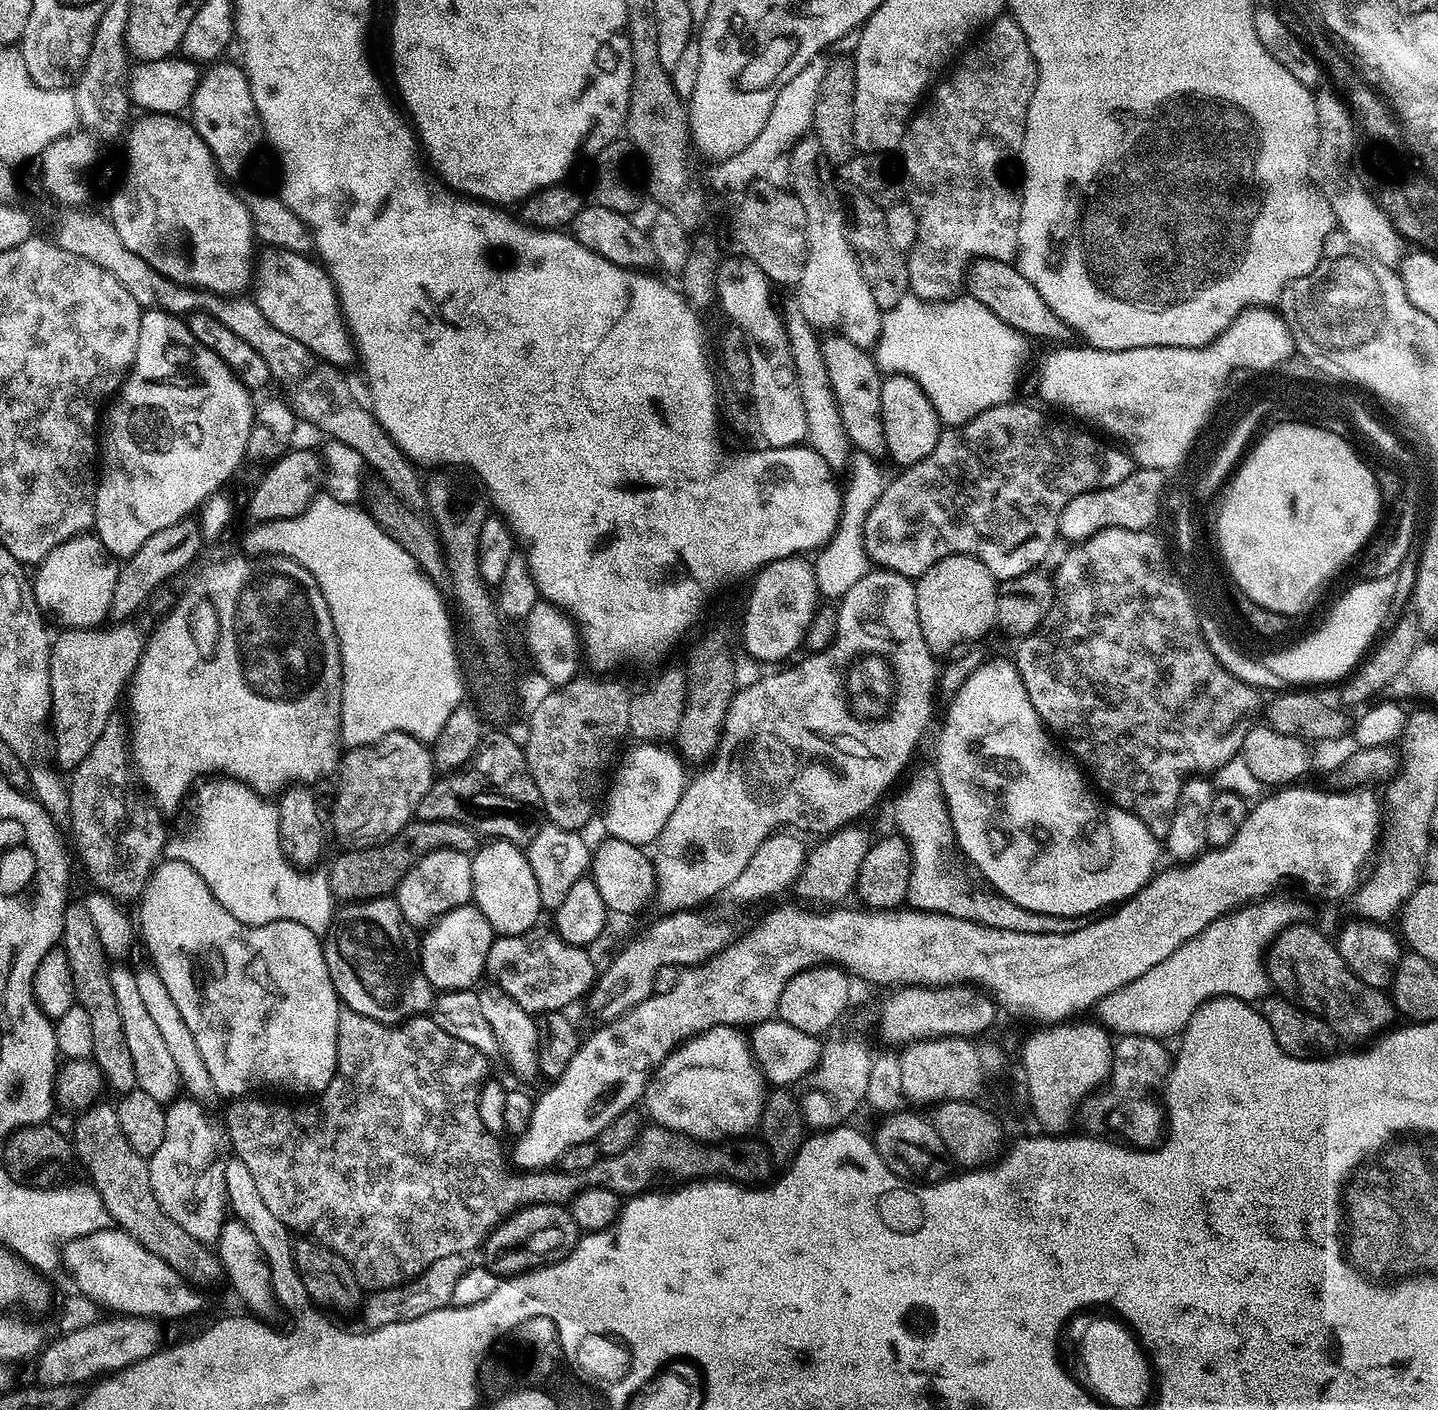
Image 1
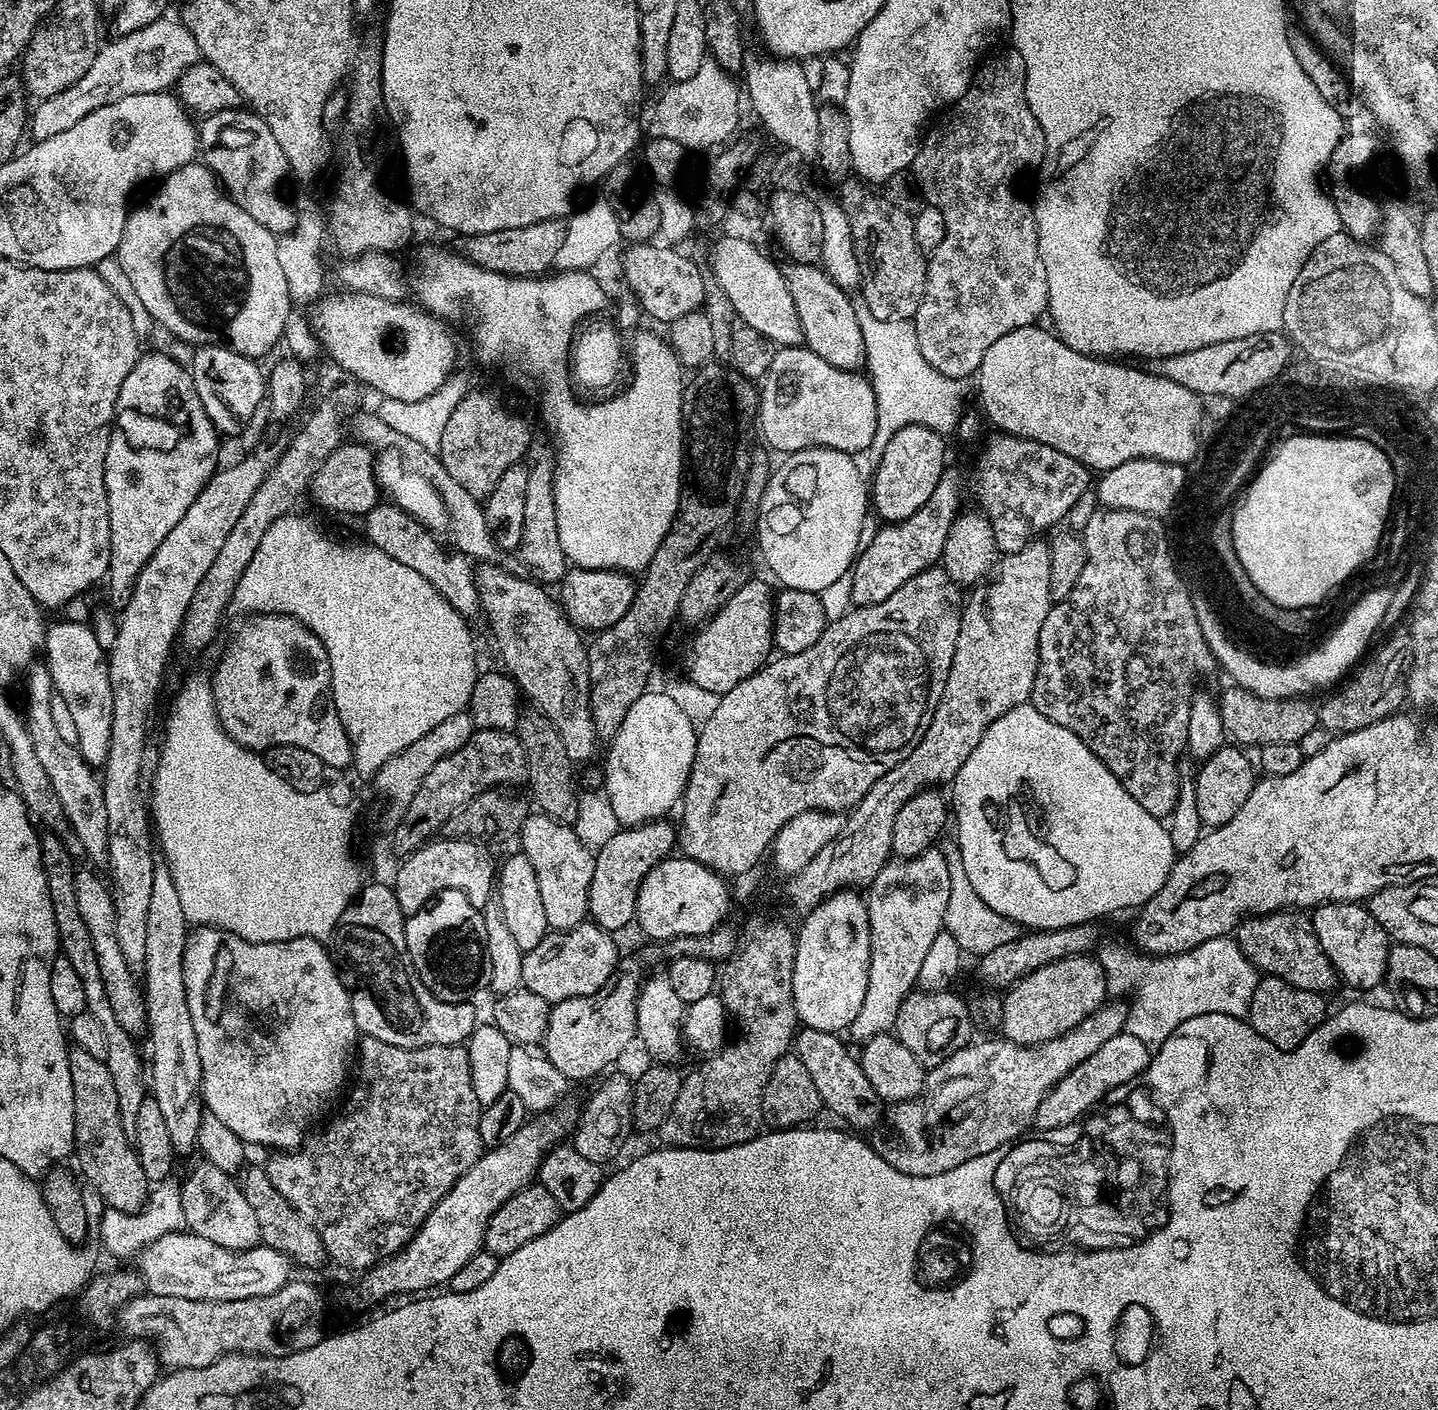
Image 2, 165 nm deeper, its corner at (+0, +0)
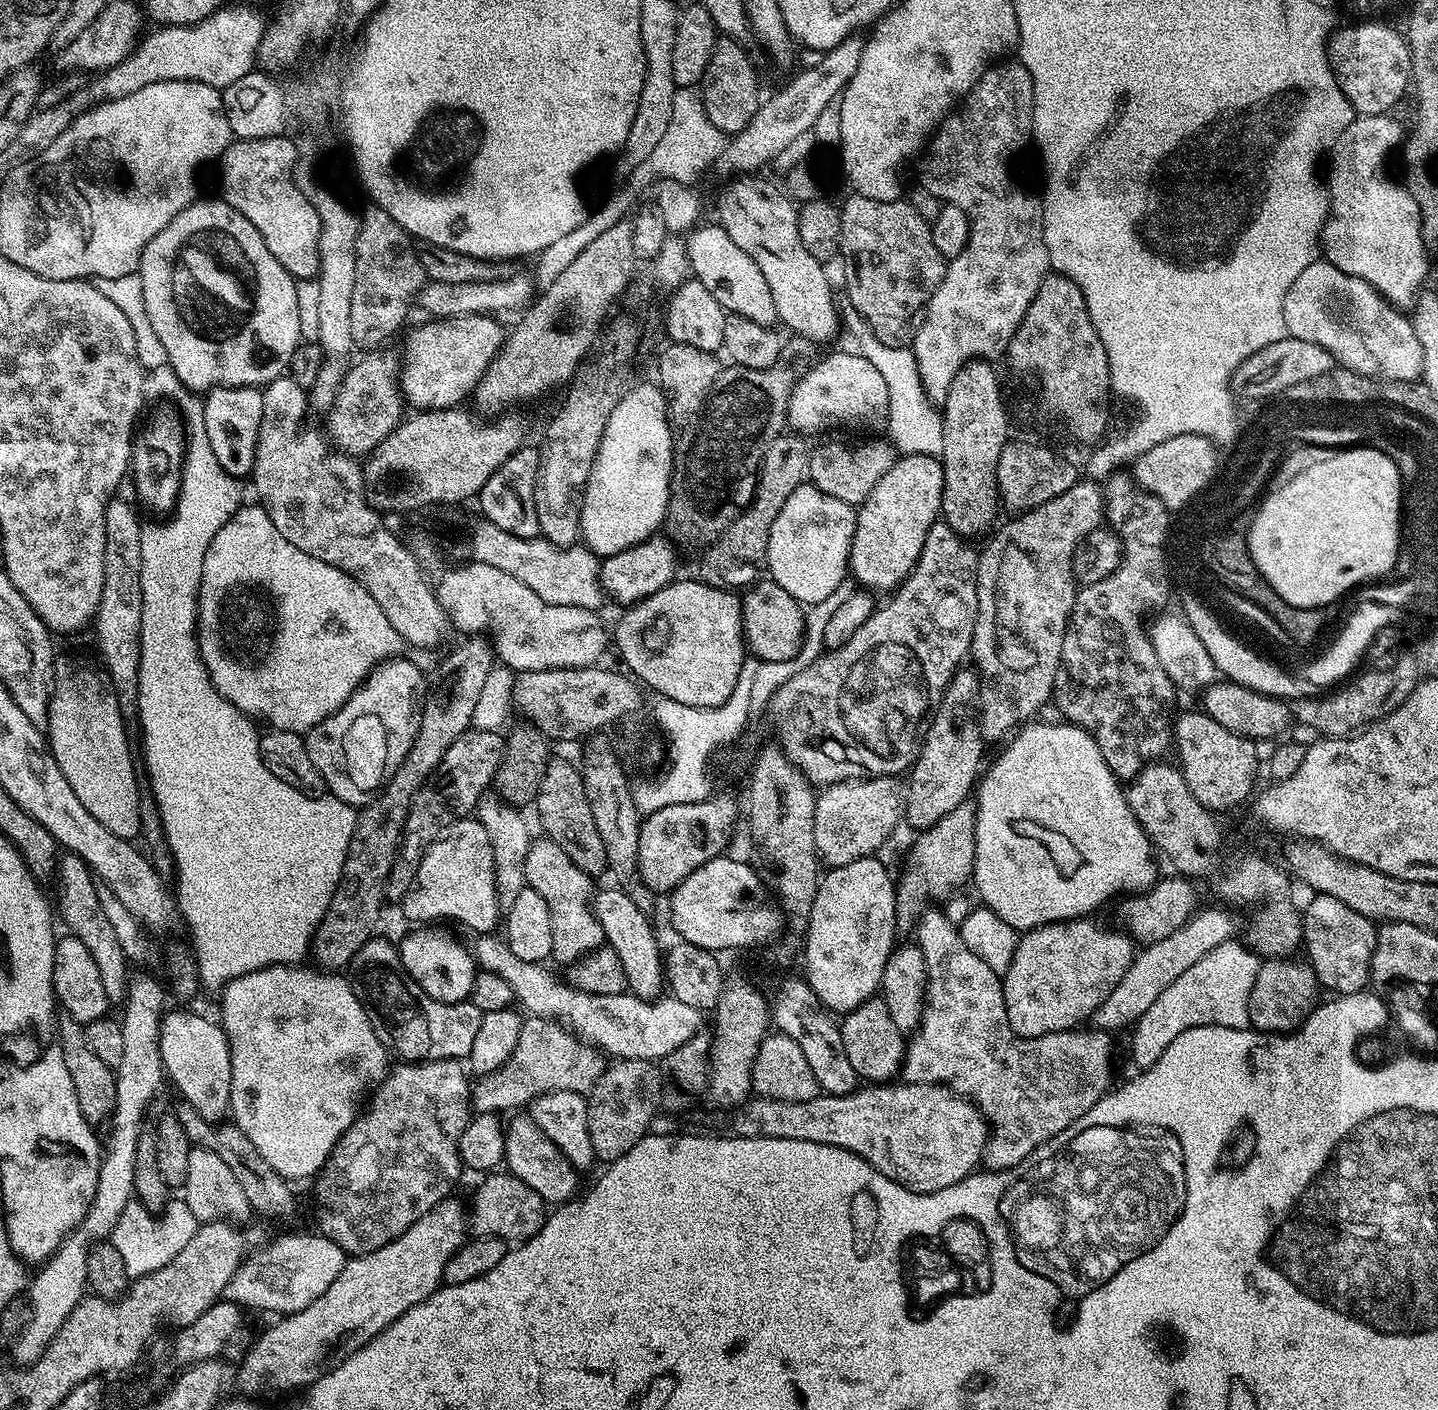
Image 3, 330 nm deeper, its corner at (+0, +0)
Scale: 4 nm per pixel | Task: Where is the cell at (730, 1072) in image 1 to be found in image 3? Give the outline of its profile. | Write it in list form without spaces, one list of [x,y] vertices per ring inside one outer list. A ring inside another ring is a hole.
[[[604,888],[595,893],[594,911],[604,931],[607,947],[618,954],[622,970],[626,970],[627,991],[643,1000],[655,1000],[665,991],[664,956],[660,944],[656,941],[657,929],[649,913],[634,906],[631,895],[620,888]],[[656,931],[656,932],[655,932]],[[661,991],[661,992],[660,992]]]

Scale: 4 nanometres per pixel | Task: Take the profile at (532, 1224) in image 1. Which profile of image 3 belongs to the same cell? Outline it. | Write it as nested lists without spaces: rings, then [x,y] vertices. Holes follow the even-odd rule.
[[[500,1170],[488,1174],[476,1188],[476,1197],[470,1204],[470,1232],[476,1238],[491,1238],[505,1242],[523,1242],[540,1233],[546,1219],[546,1201],[526,1182]]]

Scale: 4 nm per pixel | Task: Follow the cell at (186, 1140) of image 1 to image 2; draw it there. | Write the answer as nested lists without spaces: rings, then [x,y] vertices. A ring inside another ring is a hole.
[[[160,862],[153,870],[153,889],[150,893],[150,906],[146,915],[146,956],[142,969],[142,995],[144,997],[144,1014],[146,1017],[147,1035],[152,1035],[152,1064],[150,1060],[150,1094],[158,1102],[158,1107],[162,1110],[162,1115],[166,1118],[166,1126],[170,1129],[170,1142],[174,1146],[177,1157],[184,1158],[188,1151],[197,1147],[199,1122],[203,1118],[205,1109],[202,1107],[202,1066],[198,1058],[198,1038],[194,1038],[194,1018],[190,1018],[190,1006],[186,1004],[186,978],[184,977],[184,951],[186,942],[190,935],[190,925],[188,919],[182,914],[182,901],[178,898],[178,886],[174,886],[174,878],[170,874],[168,865]]]

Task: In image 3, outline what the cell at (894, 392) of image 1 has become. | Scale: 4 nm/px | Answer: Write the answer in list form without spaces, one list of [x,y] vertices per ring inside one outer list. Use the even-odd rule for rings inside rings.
[[[901,455],[894,466],[878,478],[878,486],[870,490],[856,514],[856,533],[848,562],[851,575],[856,575],[860,583],[857,585],[887,593],[903,584],[925,549],[930,526],[937,523],[941,515],[943,489],[944,466],[935,456]]]

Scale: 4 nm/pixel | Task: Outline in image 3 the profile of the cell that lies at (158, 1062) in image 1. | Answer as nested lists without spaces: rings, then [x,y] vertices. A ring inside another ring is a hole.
[[[64,854],[58,860],[58,881],[60,880],[60,908],[58,904],[58,916],[64,919],[64,924],[69,933],[77,936],[78,939],[86,945],[86,950],[90,950],[90,954],[94,954],[94,962],[98,965],[98,972],[102,974],[102,986],[106,986],[106,998],[109,1005],[123,1005],[126,1000],[126,993],[129,988],[130,973],[128,974],[128,966],[130,960],[124,956],[121,943],[118,942],[114,929],[110,926],[109,919],[106,918],[105,911],[101,909],[101,903],[95,894],[94,873],[84,859],[80,856]]]

